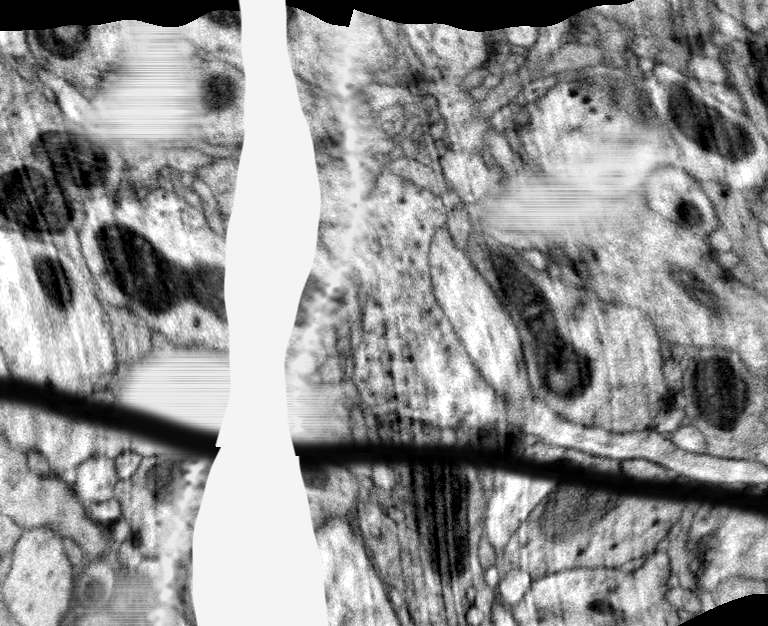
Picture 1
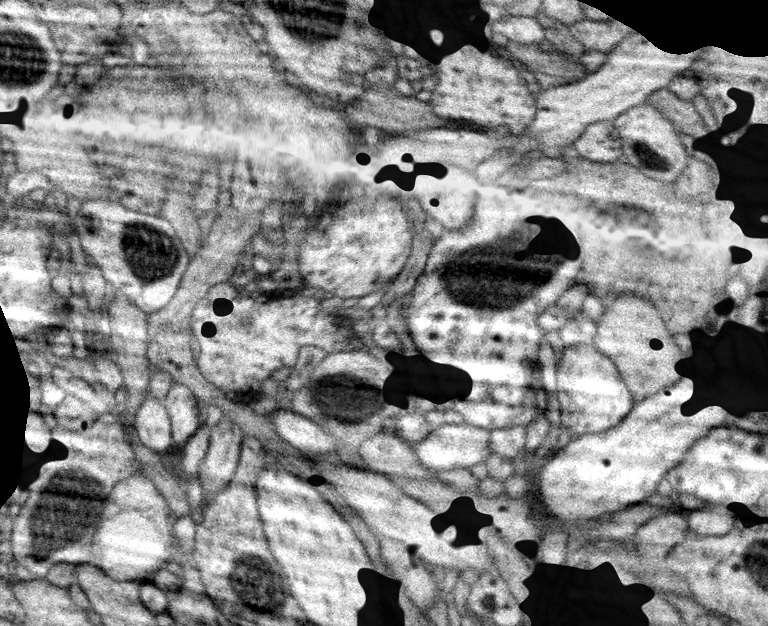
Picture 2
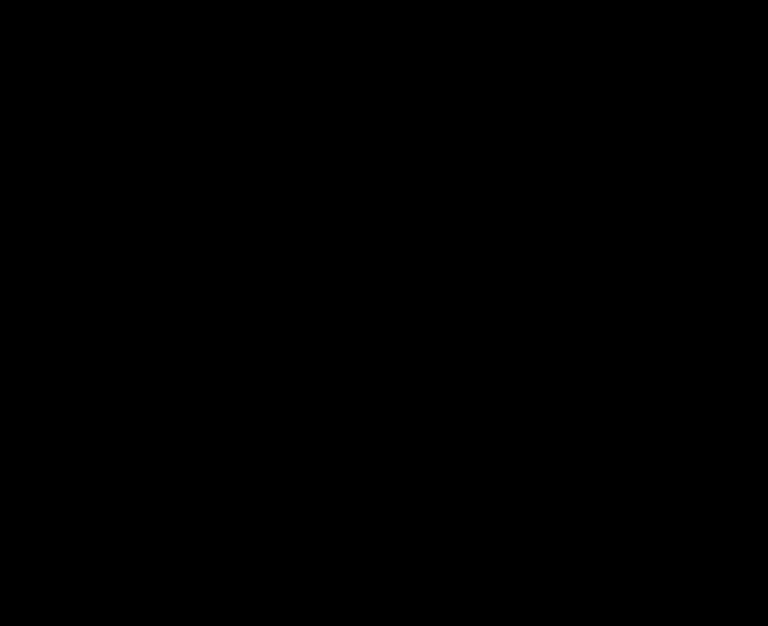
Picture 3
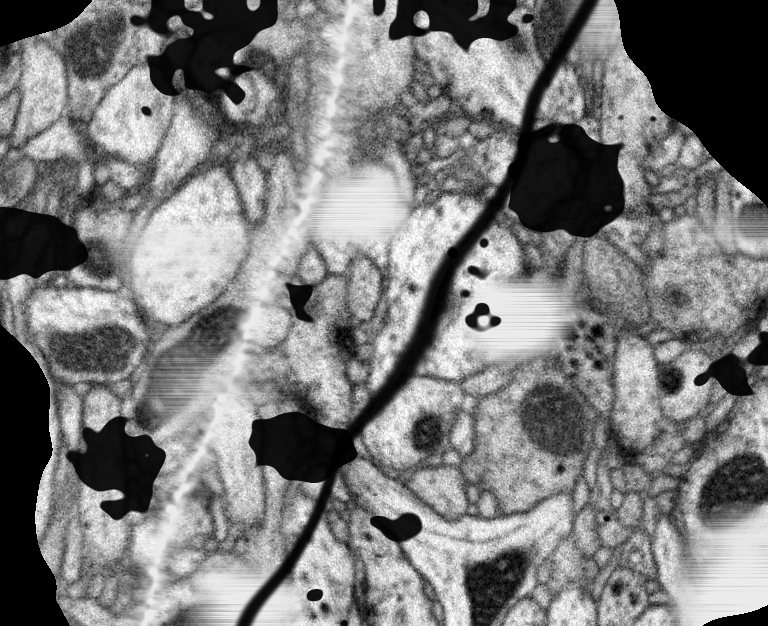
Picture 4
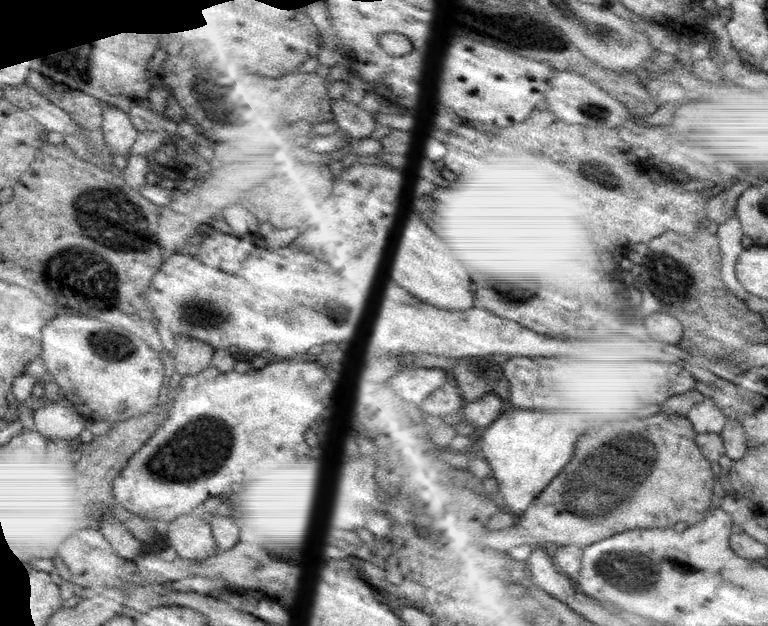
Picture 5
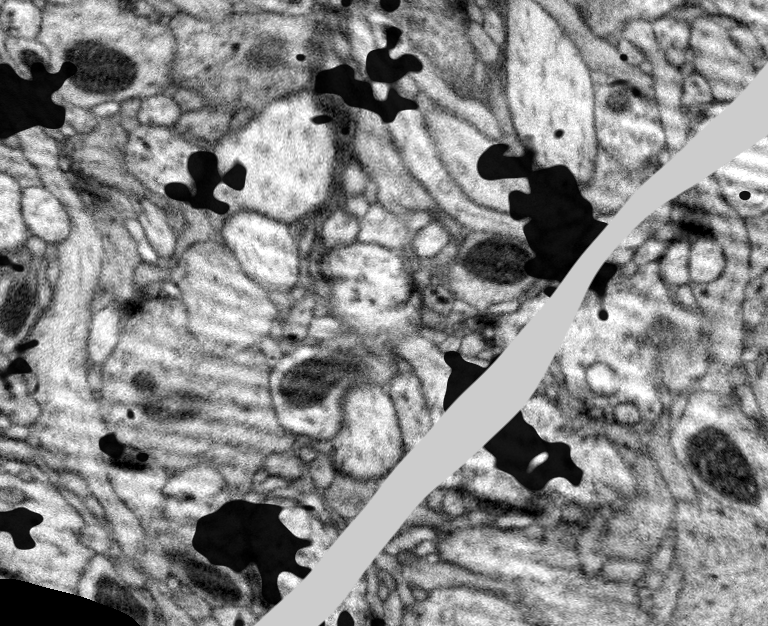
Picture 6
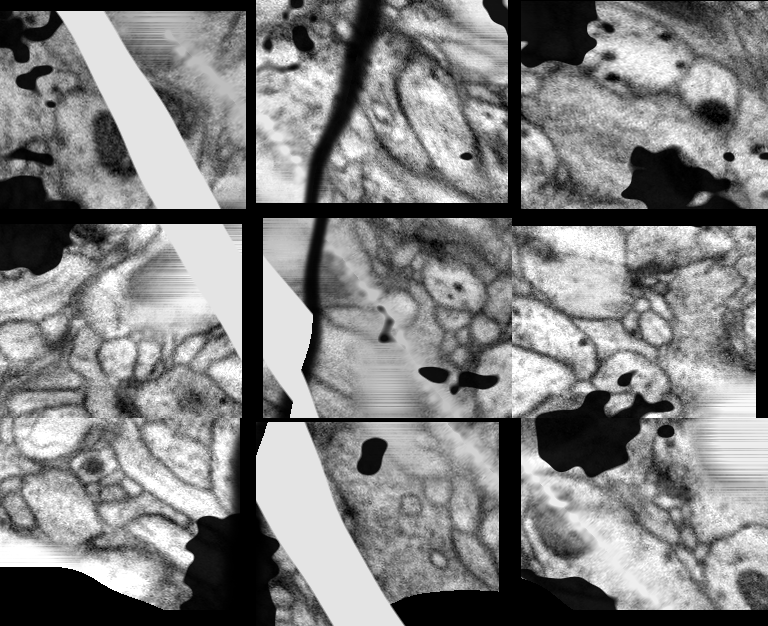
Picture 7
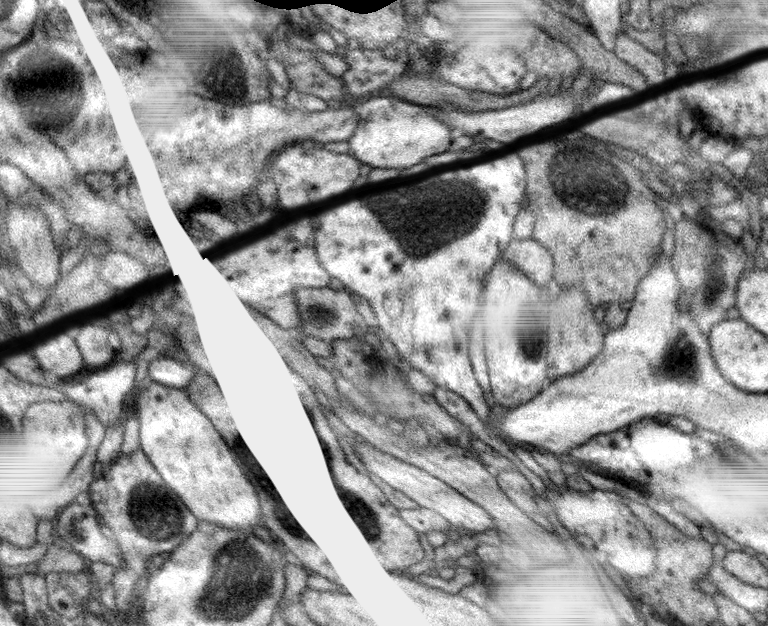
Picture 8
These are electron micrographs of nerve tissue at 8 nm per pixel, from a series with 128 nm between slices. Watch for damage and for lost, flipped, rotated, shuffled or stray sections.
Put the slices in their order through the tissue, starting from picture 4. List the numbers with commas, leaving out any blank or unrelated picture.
4, 8, 2, 6, 7, 5, 1

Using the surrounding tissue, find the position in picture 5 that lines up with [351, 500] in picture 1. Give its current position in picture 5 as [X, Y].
[336, 549]

